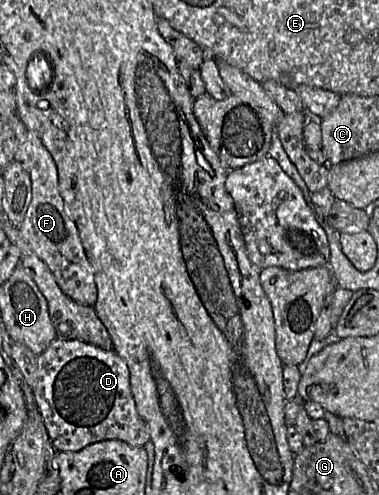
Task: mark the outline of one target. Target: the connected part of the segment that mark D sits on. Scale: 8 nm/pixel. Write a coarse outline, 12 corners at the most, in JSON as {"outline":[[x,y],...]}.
{"outline":[[54,339],[31,389],[58,452],[150,441],[113,350]]}

